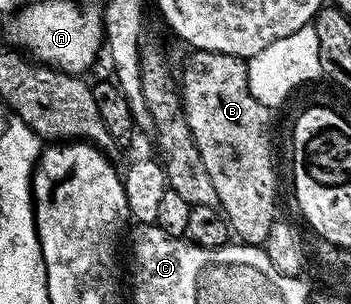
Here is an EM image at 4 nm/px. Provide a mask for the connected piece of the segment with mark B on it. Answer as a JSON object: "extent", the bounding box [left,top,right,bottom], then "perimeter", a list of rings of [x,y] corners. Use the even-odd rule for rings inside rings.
{"extent":[181,50,279,246],"perimeter":[[[198,50],[190,54],[192,56],[187,60],[183,78],[181,74],[181,99],[187,125],[201,154],[201,162],[205,170],[209,170],[209,178],[213,178],[213,190],[217,190],[219,208],[227,217],[232,233],[244,244],[261,246],[269,238],[269,230],[273,230],[273,222],[277,219],[275,187],[279,180],[275,177],[275,148],[271,145],[272,109],[253,98],[244,57]]]}

